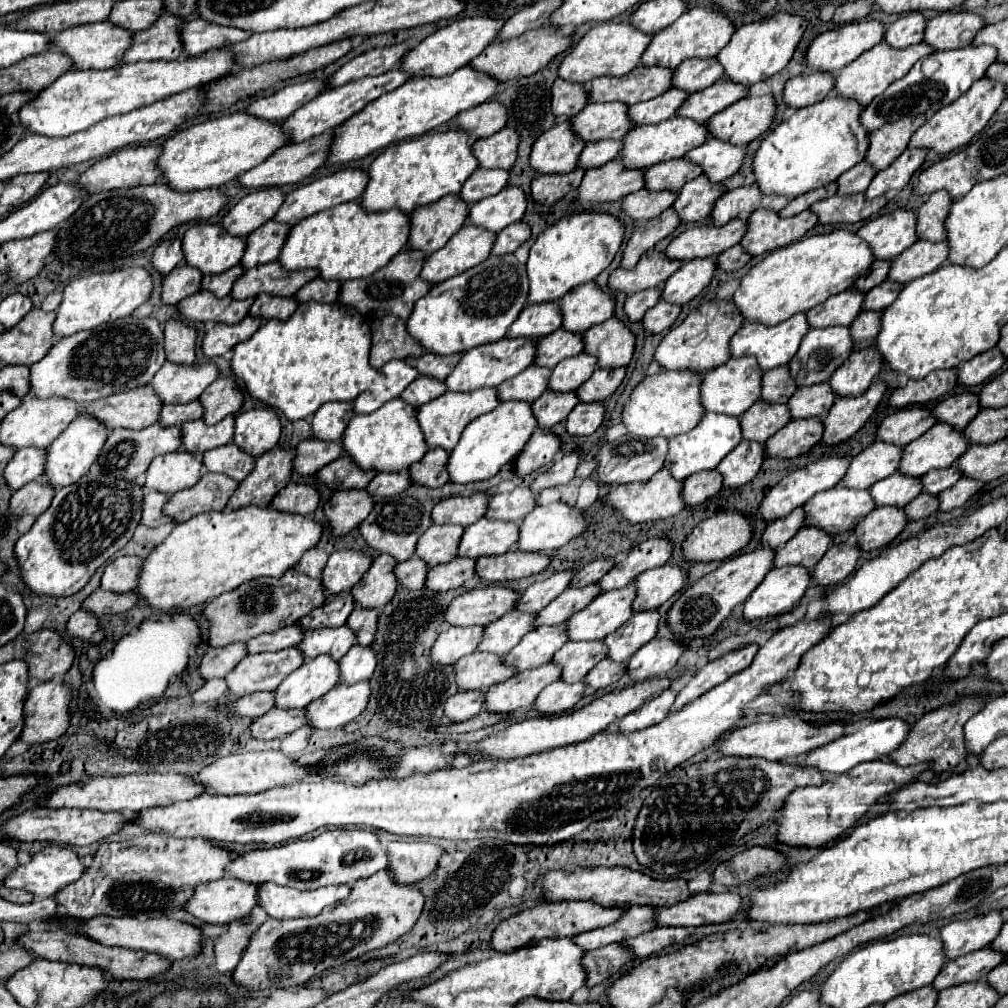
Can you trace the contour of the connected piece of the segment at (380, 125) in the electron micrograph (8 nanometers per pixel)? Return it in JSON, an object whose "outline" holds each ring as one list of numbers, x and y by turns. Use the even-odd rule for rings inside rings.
{"outline":[[462,67,444,77,418,77,414,81,410,79,398,89,370,101,370,105,366,105,362,111,358,111,354,117,346,119,334,129,332,145,324,167,350,163,392,143,420,137,434,127,450,121,460,111,492,99,498,93,498,87,498,81,494,81,486,73,474,73,474,69,470,67]]}

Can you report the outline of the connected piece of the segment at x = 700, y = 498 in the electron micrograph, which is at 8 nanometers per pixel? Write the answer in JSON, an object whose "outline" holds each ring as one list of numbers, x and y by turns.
{"outline":[[710,469,710,471,694,473,694,475,690,475,690,479,684,481,682,499,688,507,694,507,694,505,704,503,714,493,718,493,720,487,722,487,722,477,718,471]]}

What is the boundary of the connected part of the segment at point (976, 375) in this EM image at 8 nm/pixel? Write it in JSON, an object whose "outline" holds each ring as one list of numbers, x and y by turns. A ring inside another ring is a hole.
{"outline":[[996,347,986,353,980,353,978,357,972,357,970,361,958,367,958,385,968,389,978,387,986,383,1002,367,1002,363,1004,363,1004,357]]}

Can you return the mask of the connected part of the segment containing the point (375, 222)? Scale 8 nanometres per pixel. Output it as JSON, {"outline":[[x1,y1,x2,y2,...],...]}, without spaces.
{"outline":[[346,203,296,223,280,251,278,263,284,271,316,269,324,281,366,279,384,267,404,245,408,237,408,215,398,209,382,213,366,213,360,203]]}

